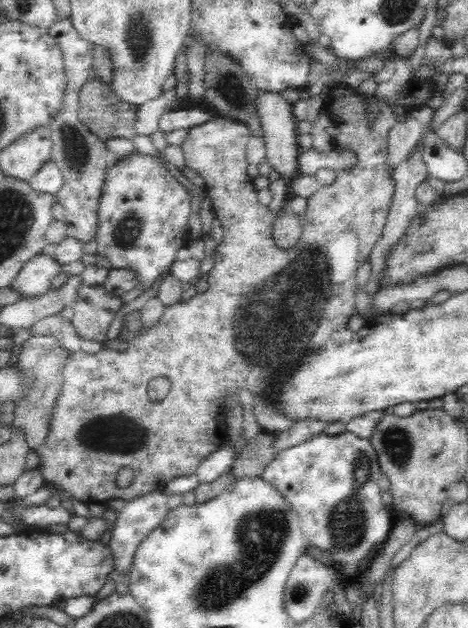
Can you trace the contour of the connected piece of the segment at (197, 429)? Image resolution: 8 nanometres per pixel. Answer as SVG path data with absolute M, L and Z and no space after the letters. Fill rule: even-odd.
M413 77L410 82L405 83L398 90L392 91L392 93L376 93L373 94L374 101L378 105L378 113L374 117L374 121L370 123L368 119L368 107L370 107L370 101L366 95L358 92L358 87L348 87L348 85L342 86L339 83L336 87L327 90L324 103L321 111L326 112L332 125L336 125L338 133L332 137L332 141L336 147L351 147L355 149L358 154L358 165L352 170L347 172L337 171L336 177L332 184L328 186L319 186L318 189L312 191L312 195L308 195L307 207L301 217L302 233L300 239L292 245L292 247L278 247L275 243L275 237L273 236L273 221L276 213L270 211L268 205L264 205L260 201L258 190L254 185L253 178L250 177L246 167L250 163L247 160L247 143L250 139L251 133L248 125L243 121L238 121L236 118L218 115L212 118L210 121L200 125L194 125L186 129L184 141L181 141L180 151L182 153L182 163L190 167L190 169L196 171L202 178L203 188L205 193L212 203L212 212L216 214L216 217L221 222L223 227L222 241L217 244L215 253L213 254L213 267L207 277L208 288L204 293L196 293L190 299L183 304L176 304L167 307L164 317L160 319L160 323L154 326L148 331L138 334L135 339L128 342L128 347L124 351L118 351L114 347L103 346L100 351L96 353L84 353L84 351L72 352L66 360L63 369L64 383L60 389L60 395L58 395L53 408L52 414L49 418L48 431L44 435L44 441L40 441L40 445L34 450L40 457L39 470L42 472L46 482L54 484L58 489L64 491L69 497L74 497L76 501L81 501L87 504L95 502L106 502L110 498L126 499L128 502L137 498L138 496L152 493L155 490L163 488L172 478L180 475L190 475L197 473L198 463L206 457L212 451L216 451L220 447L220 443L226 437L226 421L224 411L220 409L222 407L222 393L228 389L232 391L234 387L243 385L252 389L256 394L260 394L260 391L264 389L264 385L268 383L268 379L272 375L276 375L280 369L292 365L292 361L296 361L296 357L300 357L300 353L304 353L304 349L316 349L316 345L324 345L324 341L332 335L332 330L347 327L348 320L353 313L355 305L355 278L357 275L357 269L364 264L368 264L370 261L371 251L375 247L375 243L383 236L383 229L387 224L387 217L391 211L392 200L395 197L396 180L395 170L388 165L388 148L389 148L389 135L390 130L398 123L398 112L404 110L417 110L434 97L436 93L434 77L431 78L416 78ZM158 376L167 377L171 381L171 387L166 394L166 397L162 399L151 399L149 396L149 383L151 379ZM120 469L130 469L134 474L134 479L127 488L119 488L116 484L116 475Z

